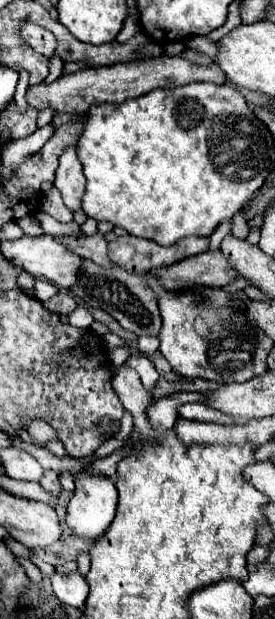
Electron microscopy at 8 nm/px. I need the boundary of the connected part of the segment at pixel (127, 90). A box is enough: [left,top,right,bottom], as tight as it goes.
[26,57,226,113]

